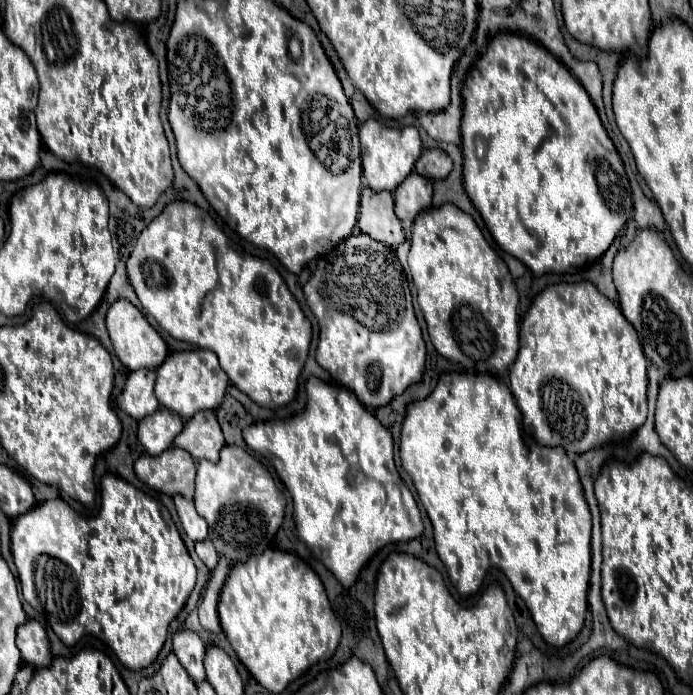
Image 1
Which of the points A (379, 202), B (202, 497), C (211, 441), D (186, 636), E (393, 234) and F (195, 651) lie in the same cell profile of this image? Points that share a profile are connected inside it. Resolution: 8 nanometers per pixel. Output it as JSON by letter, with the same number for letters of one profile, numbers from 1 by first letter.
{"A":1,"B":2,"C":3,"D":4,"E":1,"F":4}

